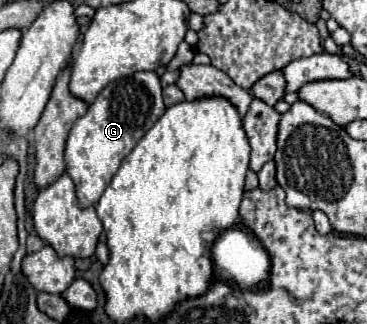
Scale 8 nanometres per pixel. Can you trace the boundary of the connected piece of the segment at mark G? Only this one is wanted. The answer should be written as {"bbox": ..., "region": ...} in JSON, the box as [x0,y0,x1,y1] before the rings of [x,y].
{"bbox":[65,72,165,208],"region":[[[135,72],[133,76],[119,78],[107,84],[99,92],[85,116],[81,116],[73,124],[65,146],[67,174],[75,182],[81,208],[99,202],[121,160],[147,134],[147,130],[157,122],[157,118],[161,118],[163,112],[165,104],[161,98],[161,82],[155,72]]]}

